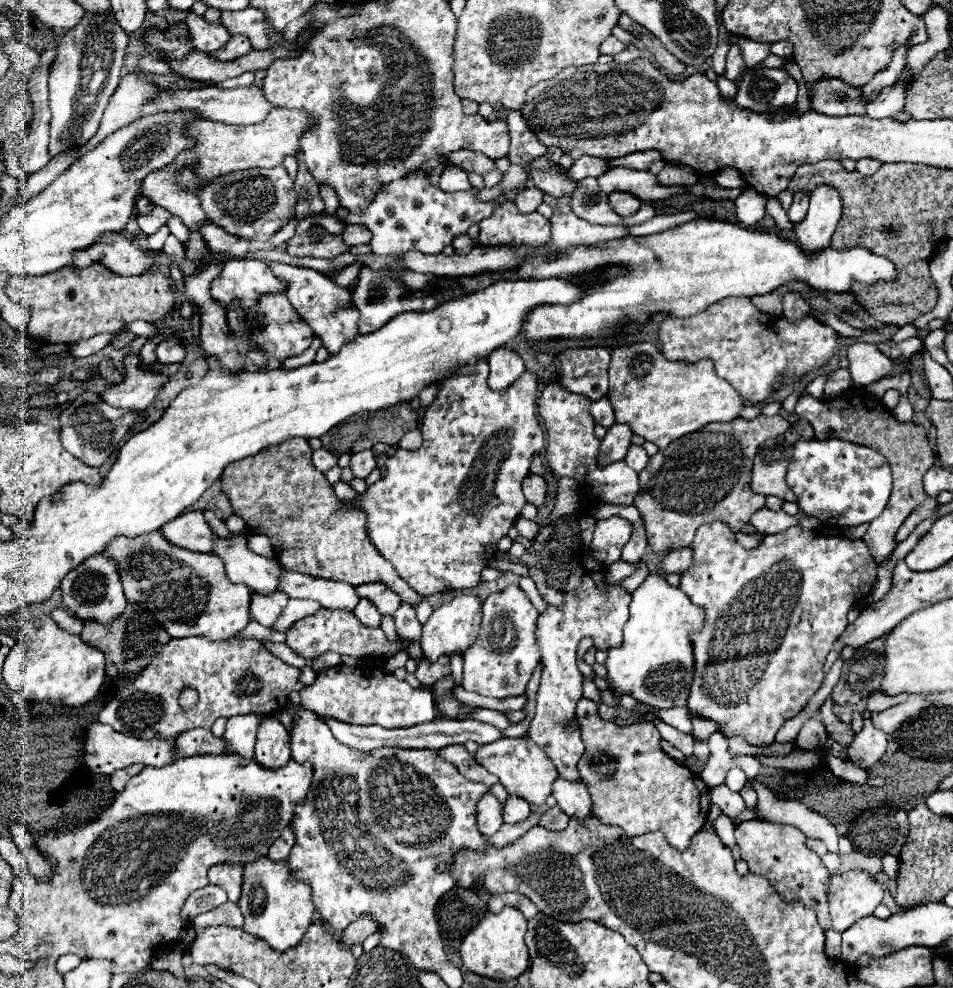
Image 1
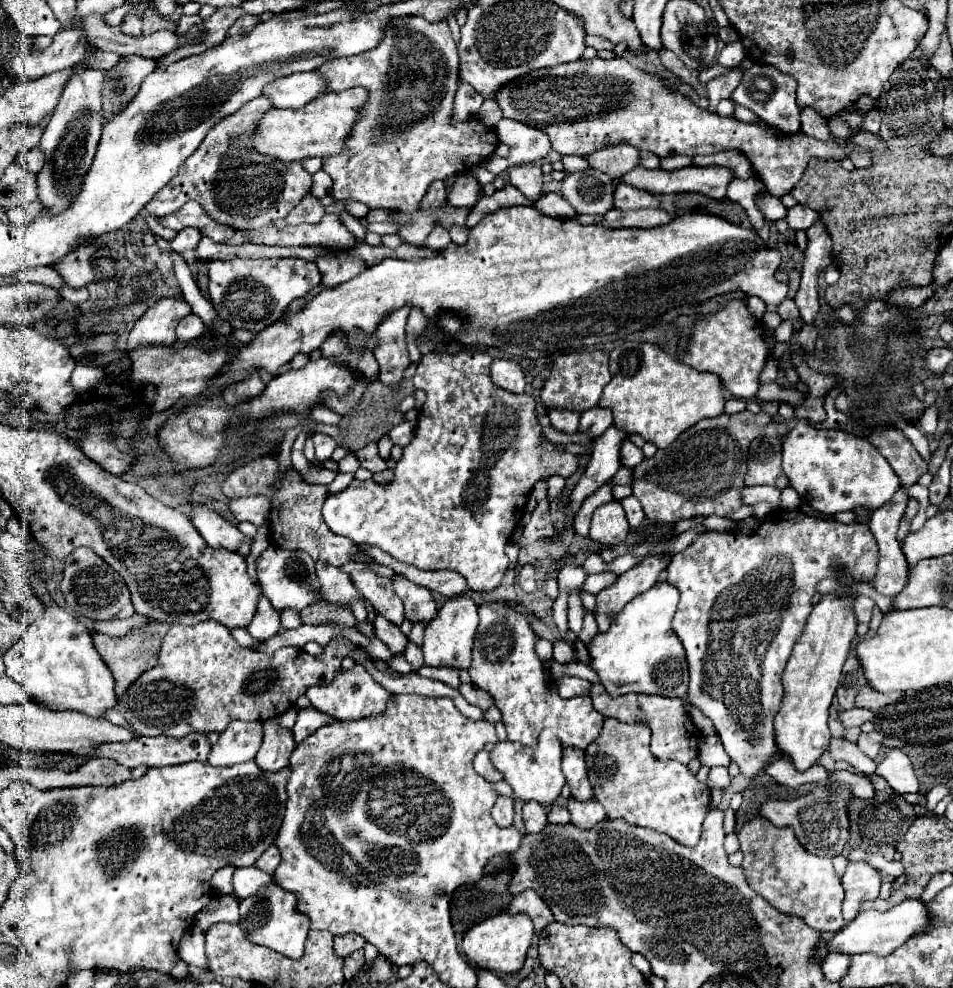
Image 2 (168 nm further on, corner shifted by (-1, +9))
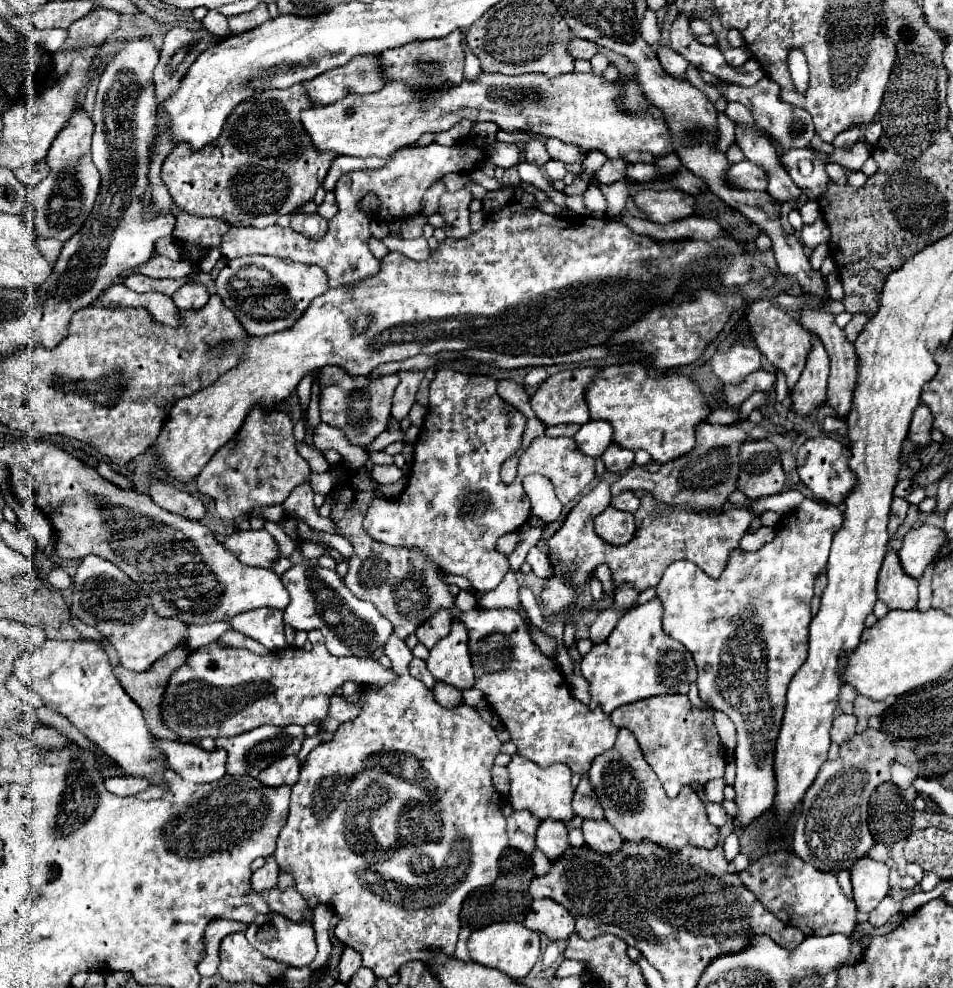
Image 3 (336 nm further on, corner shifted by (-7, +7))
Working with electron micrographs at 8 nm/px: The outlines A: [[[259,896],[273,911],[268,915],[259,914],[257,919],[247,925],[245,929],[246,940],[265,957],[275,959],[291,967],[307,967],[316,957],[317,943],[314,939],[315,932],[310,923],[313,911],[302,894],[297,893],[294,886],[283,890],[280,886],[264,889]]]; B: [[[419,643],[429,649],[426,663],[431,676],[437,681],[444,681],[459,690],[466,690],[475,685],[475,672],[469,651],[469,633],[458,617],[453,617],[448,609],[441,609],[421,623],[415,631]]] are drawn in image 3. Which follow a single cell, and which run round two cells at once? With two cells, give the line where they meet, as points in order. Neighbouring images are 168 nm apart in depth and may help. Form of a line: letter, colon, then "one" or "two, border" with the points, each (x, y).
A: two, border (273, 911), (279, 912), (283, 916), (287, 916), (295, 921), (306, 919), (309, 922)
B: two, border (453, 617), (449, 632), (429, 649)

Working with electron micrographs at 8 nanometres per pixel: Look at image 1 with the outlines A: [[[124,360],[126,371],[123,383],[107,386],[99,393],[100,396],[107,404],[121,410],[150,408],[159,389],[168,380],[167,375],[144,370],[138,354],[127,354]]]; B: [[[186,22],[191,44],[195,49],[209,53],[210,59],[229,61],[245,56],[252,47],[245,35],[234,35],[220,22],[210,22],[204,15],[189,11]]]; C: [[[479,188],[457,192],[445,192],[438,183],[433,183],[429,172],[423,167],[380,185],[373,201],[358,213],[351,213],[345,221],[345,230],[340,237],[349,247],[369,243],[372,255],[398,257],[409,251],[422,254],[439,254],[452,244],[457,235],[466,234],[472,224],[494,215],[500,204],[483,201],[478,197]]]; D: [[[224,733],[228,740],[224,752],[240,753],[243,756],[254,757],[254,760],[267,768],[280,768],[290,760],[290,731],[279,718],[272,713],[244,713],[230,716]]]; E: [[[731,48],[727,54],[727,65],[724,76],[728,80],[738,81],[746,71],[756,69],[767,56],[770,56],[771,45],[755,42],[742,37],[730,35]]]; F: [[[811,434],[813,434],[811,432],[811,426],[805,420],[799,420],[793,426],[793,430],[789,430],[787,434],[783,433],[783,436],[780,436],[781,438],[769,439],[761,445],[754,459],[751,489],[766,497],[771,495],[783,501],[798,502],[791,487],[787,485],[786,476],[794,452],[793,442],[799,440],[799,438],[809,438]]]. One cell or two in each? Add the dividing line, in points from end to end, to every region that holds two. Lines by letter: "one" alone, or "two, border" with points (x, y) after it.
A: one
B: two, border (233, 34), (222, 46), (209, 53)
C: two, border (346, 223), (361, 224), (371, 235), (370, 240), (367, 242)
D: two, border (274, 717), (265, 719), (258, 726), (253, 747), (254, 756)
E: two, border (731, 43), (735, 42), (740, 47), (743, 61), (749, 69)
F: one

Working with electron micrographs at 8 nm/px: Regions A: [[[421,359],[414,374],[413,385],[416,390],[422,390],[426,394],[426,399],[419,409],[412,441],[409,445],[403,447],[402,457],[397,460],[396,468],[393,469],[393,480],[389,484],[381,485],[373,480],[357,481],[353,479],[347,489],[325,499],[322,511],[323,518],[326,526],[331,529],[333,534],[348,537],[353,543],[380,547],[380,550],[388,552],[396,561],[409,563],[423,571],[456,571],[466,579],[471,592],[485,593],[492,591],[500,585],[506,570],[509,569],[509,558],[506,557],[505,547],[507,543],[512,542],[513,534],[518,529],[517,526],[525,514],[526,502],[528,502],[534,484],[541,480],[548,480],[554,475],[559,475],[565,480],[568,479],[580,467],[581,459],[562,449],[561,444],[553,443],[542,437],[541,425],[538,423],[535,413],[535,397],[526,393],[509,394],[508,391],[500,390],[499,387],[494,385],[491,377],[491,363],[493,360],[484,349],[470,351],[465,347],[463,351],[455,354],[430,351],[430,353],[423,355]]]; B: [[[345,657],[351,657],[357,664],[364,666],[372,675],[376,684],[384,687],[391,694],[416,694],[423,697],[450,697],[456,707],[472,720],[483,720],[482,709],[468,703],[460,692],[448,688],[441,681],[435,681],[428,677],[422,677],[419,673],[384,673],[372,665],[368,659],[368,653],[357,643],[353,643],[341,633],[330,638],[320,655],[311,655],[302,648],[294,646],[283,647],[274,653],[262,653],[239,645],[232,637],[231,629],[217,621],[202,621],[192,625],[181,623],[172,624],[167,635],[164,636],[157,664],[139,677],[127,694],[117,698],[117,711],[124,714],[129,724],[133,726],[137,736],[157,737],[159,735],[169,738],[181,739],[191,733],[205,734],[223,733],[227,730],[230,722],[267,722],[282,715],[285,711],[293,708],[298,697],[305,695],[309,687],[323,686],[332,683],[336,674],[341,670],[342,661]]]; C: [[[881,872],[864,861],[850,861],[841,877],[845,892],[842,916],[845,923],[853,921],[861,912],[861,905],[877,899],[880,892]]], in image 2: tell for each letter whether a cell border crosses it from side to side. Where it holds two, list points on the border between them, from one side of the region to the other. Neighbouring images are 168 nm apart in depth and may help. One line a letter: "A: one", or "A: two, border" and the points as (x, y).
A: one
B: one
C: one

